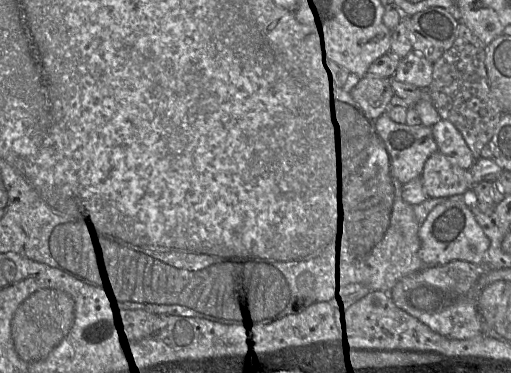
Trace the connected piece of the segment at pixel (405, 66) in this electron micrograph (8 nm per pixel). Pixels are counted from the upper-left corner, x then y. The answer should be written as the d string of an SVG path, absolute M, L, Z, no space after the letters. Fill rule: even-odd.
M411 51L400 60L396 73L392 78L420 89L428 89L432 81L432 73L433 63L428 61L421 53Z

